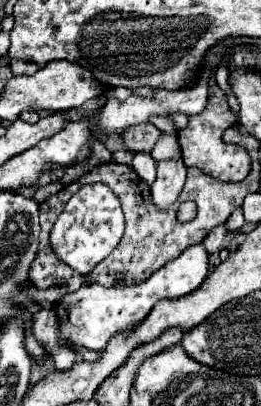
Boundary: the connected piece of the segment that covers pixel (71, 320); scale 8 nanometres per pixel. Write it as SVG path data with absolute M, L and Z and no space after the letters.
M204 245L188 247L180 257L168 261L158 269L150 279L132 287L102 287L86 285L70 295L64 295L56 305L56 317L60 323L62 345L72 347L74 351L84 347L90 351L104 351L108 341L118 333L130 333L142 319L148 317L152 307L162 299L178 299L200 287L208 275L208 253Z

